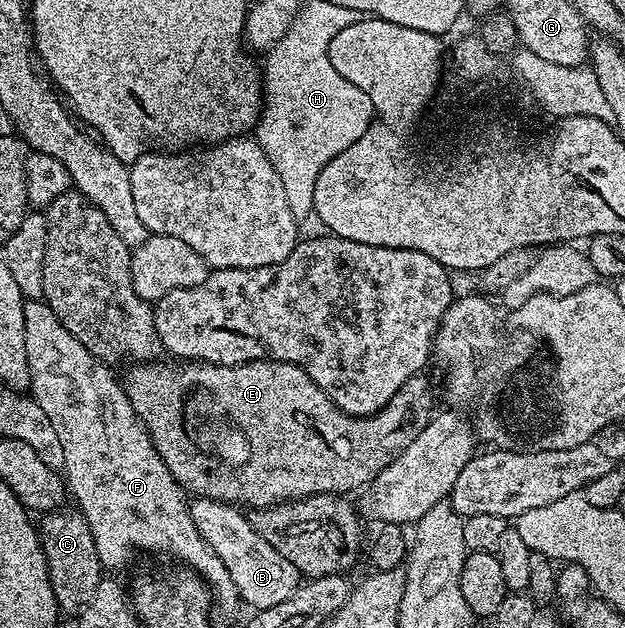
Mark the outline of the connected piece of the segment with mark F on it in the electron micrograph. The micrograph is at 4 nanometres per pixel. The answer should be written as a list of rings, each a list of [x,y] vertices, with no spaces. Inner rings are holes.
[[[27,300],[24,307],[24,347],[26,362],[30,372],[30,388],[34,401],[48,415],[56,436],[64,450],[64,477],[69,496],[77,512],[88,523],[92,539],[96,543],[96,555],[100,555],[103,570],[122,569],[134,557],[134,549],[143,549],[146,553],[167,553],[175,557],[175,562],[189,567],[210,587],[215,602],[222,605],[239,604],[240,598],[228,575],[228,567],[220,563],[220,555],[204,543],[204,535],[196,531],[187,494],[176,483],[172,471],[160,459],[152,443],[150,433],[136,415],[132,403],[126,397],[126,390],[113,377],[111,366],[93,357],[89,351],[56,319],[56,315],[46,306],[45,300]]]

